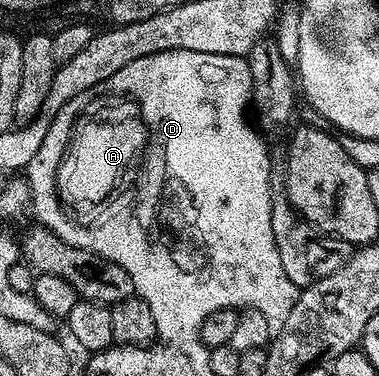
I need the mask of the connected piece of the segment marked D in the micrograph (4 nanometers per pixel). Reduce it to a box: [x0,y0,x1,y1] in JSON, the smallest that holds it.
[24,50,300,353]

